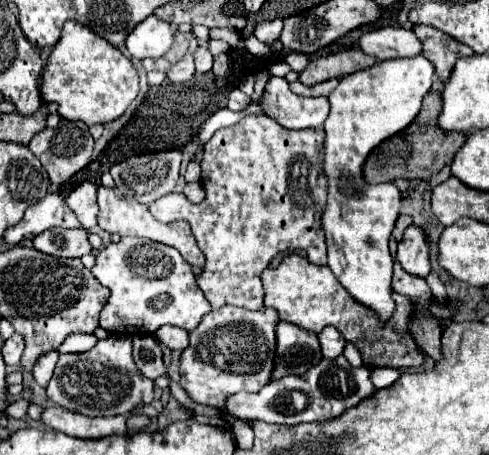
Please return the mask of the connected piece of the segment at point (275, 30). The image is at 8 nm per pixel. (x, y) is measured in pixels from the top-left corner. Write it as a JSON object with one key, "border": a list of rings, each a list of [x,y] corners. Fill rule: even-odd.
{"border":[[[275,18],[275,20],[269,20],[269,22],[259,22],[255,24],[255,32],[253,36],[263,42],[263,44],[273,44],[275,40],[279,40],[279,34],[283,30],[283,20],[281,18]]]}

